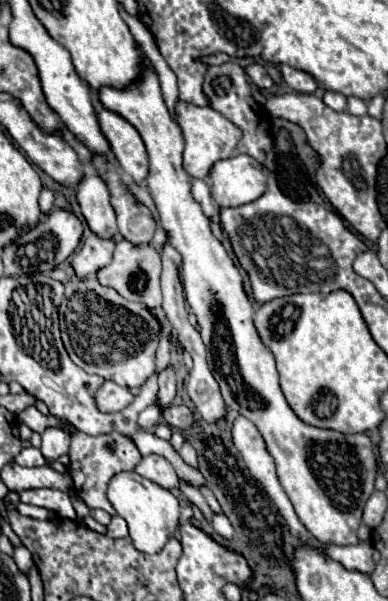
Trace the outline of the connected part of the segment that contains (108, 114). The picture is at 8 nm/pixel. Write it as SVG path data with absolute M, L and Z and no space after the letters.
M105 108L99 112L98 121L119 166L141 184L147 176L147 152L139 132L125 118Z

